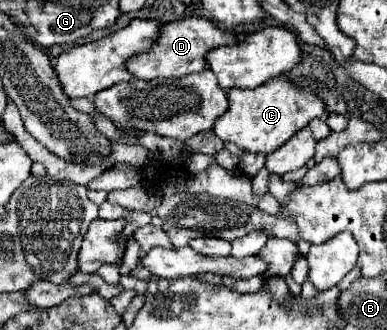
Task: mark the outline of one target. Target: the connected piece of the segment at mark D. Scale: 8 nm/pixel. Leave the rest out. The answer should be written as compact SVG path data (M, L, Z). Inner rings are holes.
M191 16L191 18L181 18L175 22L167 22L161 28L163 34L159 34L157 44L147 54L141 54L137 58L131 58L127 62L129 72L141 80L153 80L153 78L183 78L195 72L207 70L207 52L221 48L221 46L231 46L237 44L237 36L231 32L225 32L221 28L215 28L215 24L207 18Z

